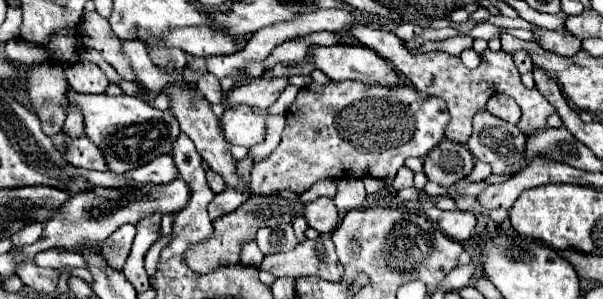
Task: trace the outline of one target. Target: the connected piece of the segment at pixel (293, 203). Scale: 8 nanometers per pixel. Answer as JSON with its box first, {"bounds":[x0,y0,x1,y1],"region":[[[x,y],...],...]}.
{"bounds":[185,189,305,275],"region":[[[289,189],[281,191],[277,195],[267,195],[267,197],[253,195],[237,211],[233,211],[233,213],[217,219],[213,223],[213,227],[215,227],[213,237],[209,241],[205,241],[205,243],[195,245],[193,249],[189,249],[189,253],[185,253],[185,261],[187,261],[187,265],[197,275],[213,271],[219,263],[221,265],[233,265],[233,263],[239,261],[243,243],[255,241],[255,235],[257,235],[259,227],[273,227],[273,225],[279,225],[279,223],[291,223],[293,219],[297,219],[299,215],[303,215],[303,211],[305,211],[305,205],[301,203],[299,195],[293,193],[293,191],[289,191]]]}

